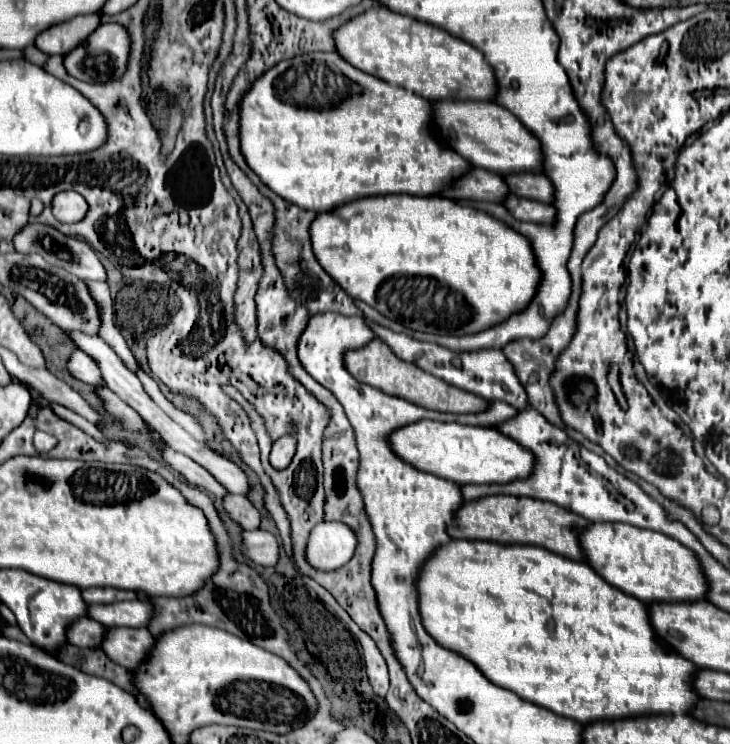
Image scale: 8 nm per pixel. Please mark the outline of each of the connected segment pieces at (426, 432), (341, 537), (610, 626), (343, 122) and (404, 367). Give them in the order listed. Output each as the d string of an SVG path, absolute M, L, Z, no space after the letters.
M422 419L394 429L388 435L388 443L394 455L398 455L402 461L414 465L420 471L450 479L456 485L510 483L514 479L528 477L534 467L534 455L494 427L470 427Z
M318 523L308 537L306 545L306 561L318 571L334 571L350 557L356 549L356 535L344 523Z
M466 539L444 541L418 577L418 611L434 641L462 653L478 665L486 679L510 689L524 701L582 725L628 715L686 715L700 699L692 689L698 667L658 641L642 601L608 585L584 561L558 557L542 547Z
M316 51L316 53L292 57L288 61L280 61L278 65L268 69L258 81L254 81L252 87L240 99L240 151L242 151L248 167L260 177L260 181L266 187L274 189L274 193L278 193L282 199L286 199L302 209L310 209L314 213L330 211L342 203L350 203L354 199L362 199L362 197L370 197L370 195L408 193L408 195L424 195L426 197L426 195L436 195L438 191L448 187L452 183L452 177L460 177L462 173L466 173L470 169L470 163L466 159L462 159L456 151L452 151L450 147L440 145L432 137L430 125L432 125L430 101L426 101L424 97L418 97L416 93L410 93L402 87L388 85L386 81L352 67L334 51L332 53Z
M374 339L370 345L364 345L362 349L352 349L344 353L346 371L362 383L368 383L370 387L378 387L380 391L386 391L386 395L402 397L418 407L426 407L432 411L446 411L446 413L478 413L486 409L486 401L474 393L468 393L464 389L458 389L454 385L448 385L446 381L418 369L414 363L406 363L398 359L384 341Z

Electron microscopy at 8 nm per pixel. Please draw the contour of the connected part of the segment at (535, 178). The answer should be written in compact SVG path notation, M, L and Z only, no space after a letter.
M514 173L514 177L504 177L510 193L542 203L552 203L554 187L542 173Z

